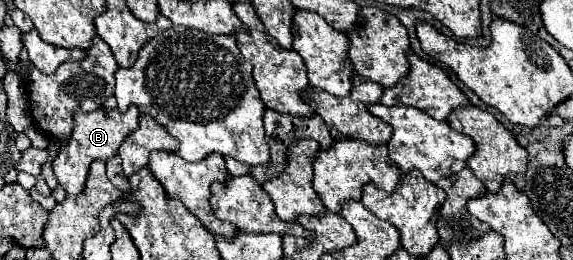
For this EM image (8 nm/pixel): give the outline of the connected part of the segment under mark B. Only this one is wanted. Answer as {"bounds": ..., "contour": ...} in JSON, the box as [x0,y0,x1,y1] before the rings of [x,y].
{"bounds":[53,108,139,196],"contour":[[[99,108],[95,112],[75,116],[75,128],[69,138],[69,146],[65,150],[61,150],[57,160],[53,162],[53,170],[59,180],[59,186],[65,188],[67,196],[81,194],[81,190],[85,188],[85,180],[89,176],[89,164],[93,160],[107,162],[109,158],[113,158],[117,154],[119,146],[123,144],[125,136],[129,136],[129,132],[137,130],[137,124],[139,124],[139,110],[137,108],[129,108],[125,114],[121,114],[117,108],[115,110]]]}

